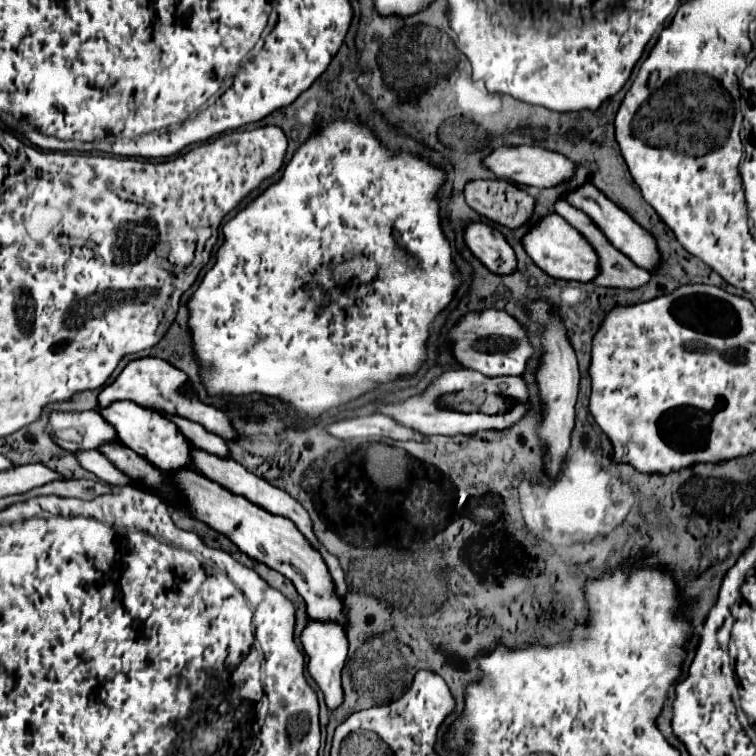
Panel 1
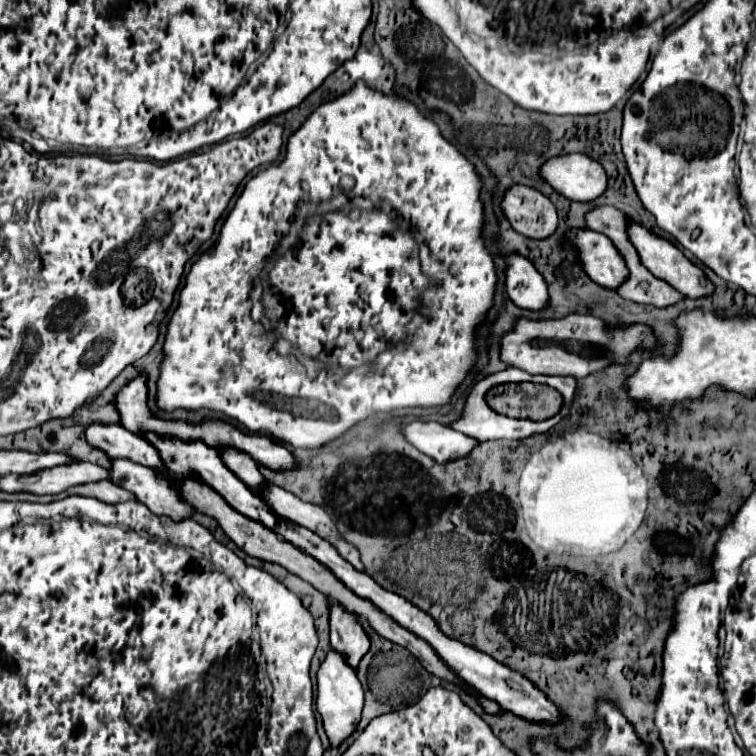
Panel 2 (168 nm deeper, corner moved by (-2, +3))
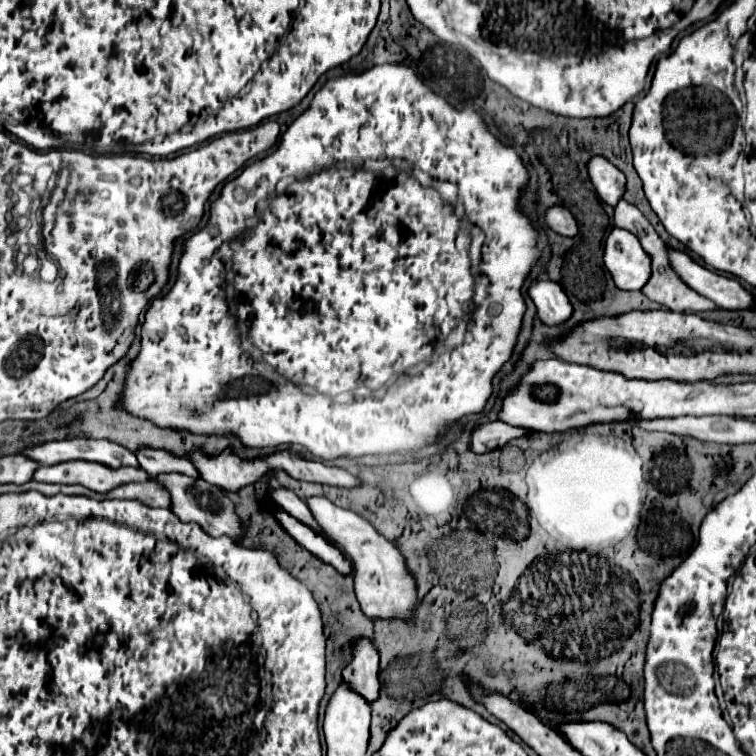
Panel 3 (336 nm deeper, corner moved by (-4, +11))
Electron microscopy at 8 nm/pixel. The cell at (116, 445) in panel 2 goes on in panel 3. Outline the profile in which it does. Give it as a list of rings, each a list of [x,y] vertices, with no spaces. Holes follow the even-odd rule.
[[[139,447],[135,451],[137,461],[141,469],[145,469],[149,475],[159,475],[159,473],[183,473],[189,477],[197,479],[197,469],[191,465],[189,459],[177,457],[171,451],[165,449],[151,449],[151,447]]]

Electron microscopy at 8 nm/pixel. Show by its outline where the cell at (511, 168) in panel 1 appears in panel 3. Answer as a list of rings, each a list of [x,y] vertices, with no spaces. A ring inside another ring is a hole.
[[[591,157],[587,161],[587,175],[591,185],[595,187],[597,195],[609,203],[611,207],[615,207],[615,201],[619,201],[623,197],[623,189],[625,189],[625,177],[619,169],[615,169],[615,165],[611,165],[605,157]]]

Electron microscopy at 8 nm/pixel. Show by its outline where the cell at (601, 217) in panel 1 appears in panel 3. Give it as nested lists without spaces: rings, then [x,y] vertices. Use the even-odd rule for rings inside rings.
[[[667,247],[667,259],[671,269],[683,281],[687,281],[687,285],[693,291],[711,299],[717,307],[733,311],[753,307],[753,295],[747,293],[737,279],[729,279],[711,269],[705,269],[699,263],[695,263],[685,251],[677,251],[673,247]]]

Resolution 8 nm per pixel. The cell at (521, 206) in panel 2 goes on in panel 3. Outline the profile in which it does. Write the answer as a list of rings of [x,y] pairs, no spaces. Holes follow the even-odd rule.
[[[551,205],[547,211],[545,211],[545,217],[543,217],[545,225],[549,229],[553,229],[555,233],[559,235],[577,235],[577,221],[575,217],[569,213],[569,209],[565,209],[563,205]]]

